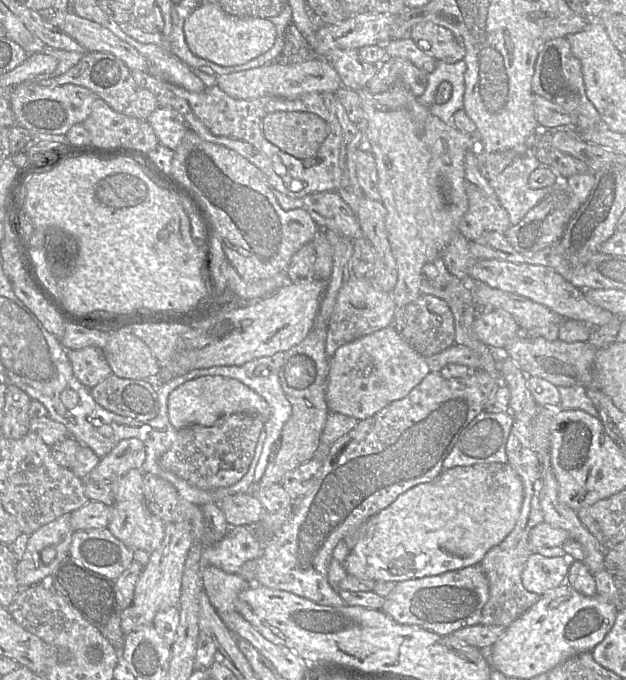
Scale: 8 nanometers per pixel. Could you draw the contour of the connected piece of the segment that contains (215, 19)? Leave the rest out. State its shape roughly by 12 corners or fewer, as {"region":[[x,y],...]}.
{"region":[[205,3],[187,17],[194,55],[231,67],[267,52],[269,19]]}

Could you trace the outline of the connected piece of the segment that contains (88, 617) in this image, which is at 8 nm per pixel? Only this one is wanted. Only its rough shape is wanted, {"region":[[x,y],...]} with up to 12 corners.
{"region":[[69,556],[48,584],[118,651],[115,580]]}

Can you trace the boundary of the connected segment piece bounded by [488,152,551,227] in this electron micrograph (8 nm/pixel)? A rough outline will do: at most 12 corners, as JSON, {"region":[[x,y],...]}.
{"region":[[533,153],[516,158],[488,181],[510,227],[551,190],[528,188],[539,165]]}

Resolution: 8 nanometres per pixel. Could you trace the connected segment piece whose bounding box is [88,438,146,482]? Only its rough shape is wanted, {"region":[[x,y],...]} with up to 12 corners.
{"region":[[138,438],[121,440],[89,473],[114,481],[146,459]]}

